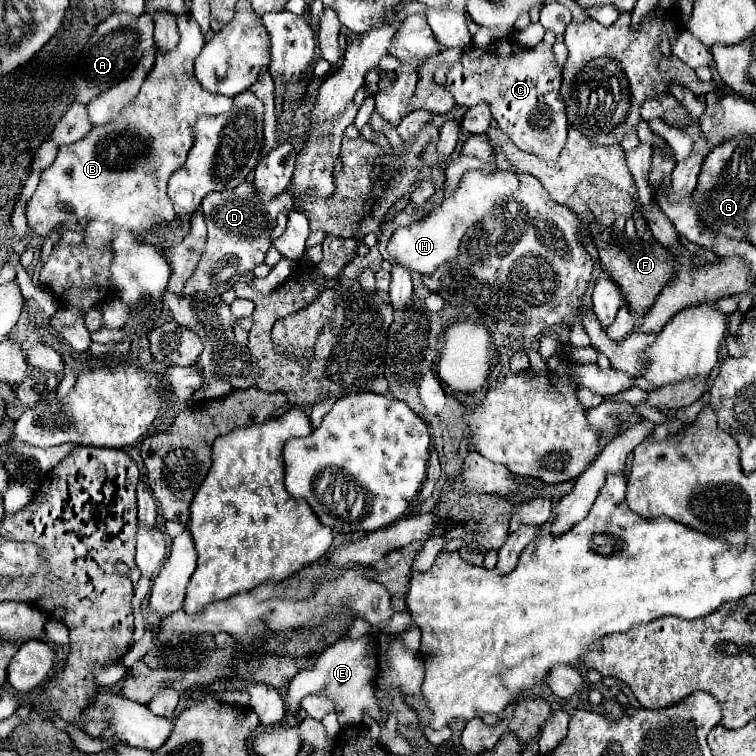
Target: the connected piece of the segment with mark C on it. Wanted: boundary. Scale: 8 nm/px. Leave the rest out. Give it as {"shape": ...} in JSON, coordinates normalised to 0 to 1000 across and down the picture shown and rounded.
{"shape":[[[664,50],[640,66],[622,61],[611,69],[606,82],[582,87],[574,106],[614,143],[651,130],[651,156],[688,198],[733,214],[746,196],[751,156],[749,135],[741,124],[743,90],[735,85],[733,69],[722,56],[706,63],[688,63],[683,53]]]}

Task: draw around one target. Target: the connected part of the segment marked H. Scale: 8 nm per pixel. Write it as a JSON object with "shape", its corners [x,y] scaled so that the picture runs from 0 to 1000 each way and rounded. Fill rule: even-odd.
{"shape":[[[638,225],[616,228],[608,238],[603,257],[598,257],[595,262],[587,262],[585,270],[558,291],[542,299],[524,302],[524,307],[513,320],[513,336],[521,341],[521,347],[553,362],[574,360],[582,349],[598,344],[606,336],[608,317],[619,304],[619,299],[624,299],[638,286],[646,286],[646,280],[656,270],[672,265],[677,254],[685,249],[683,243],[685,243],[685,230],[680,230],[677,225],[659,225],[653,230],[643,230]]]}

